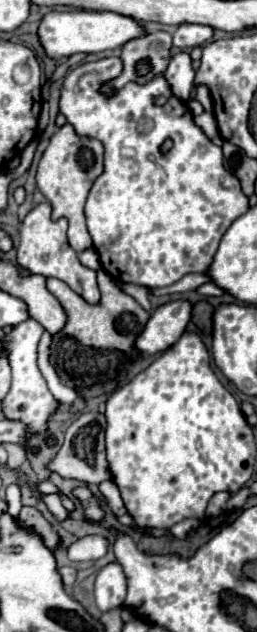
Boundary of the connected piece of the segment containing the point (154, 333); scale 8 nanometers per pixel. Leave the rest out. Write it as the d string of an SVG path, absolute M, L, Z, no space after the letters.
M188 299L170 301L162 307L158 307L152 313L150 321L146 323L144 331L140 333L136 347L148 355L168 349L186 331L190 313L192 313L192 303Z

